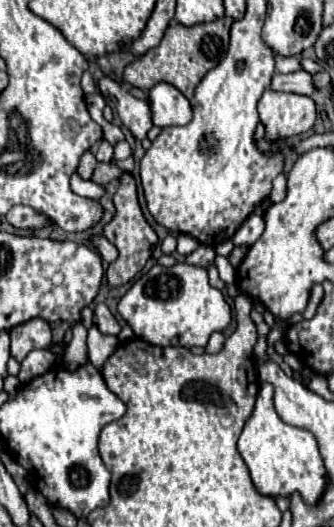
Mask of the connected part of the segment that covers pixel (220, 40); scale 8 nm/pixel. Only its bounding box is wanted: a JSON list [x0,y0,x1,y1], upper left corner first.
[124,16,232,100]

